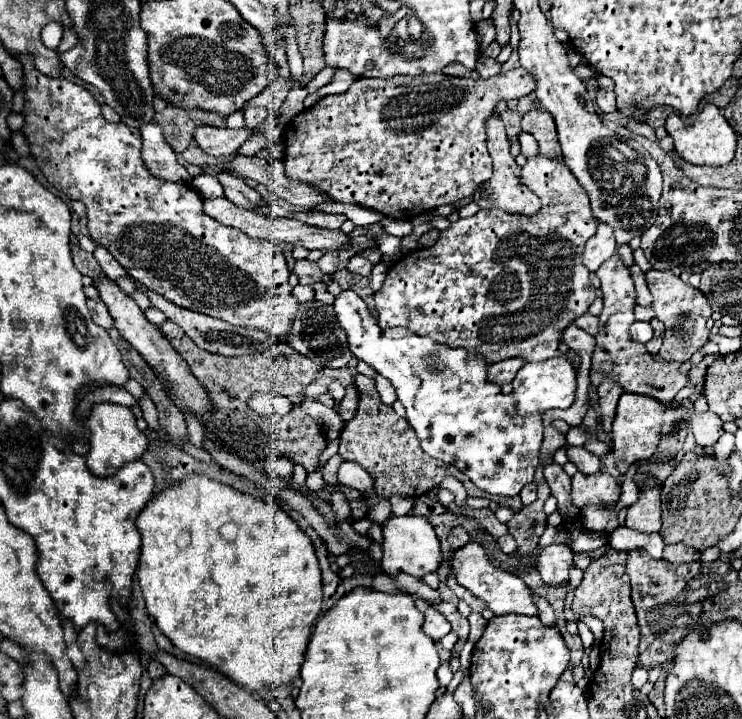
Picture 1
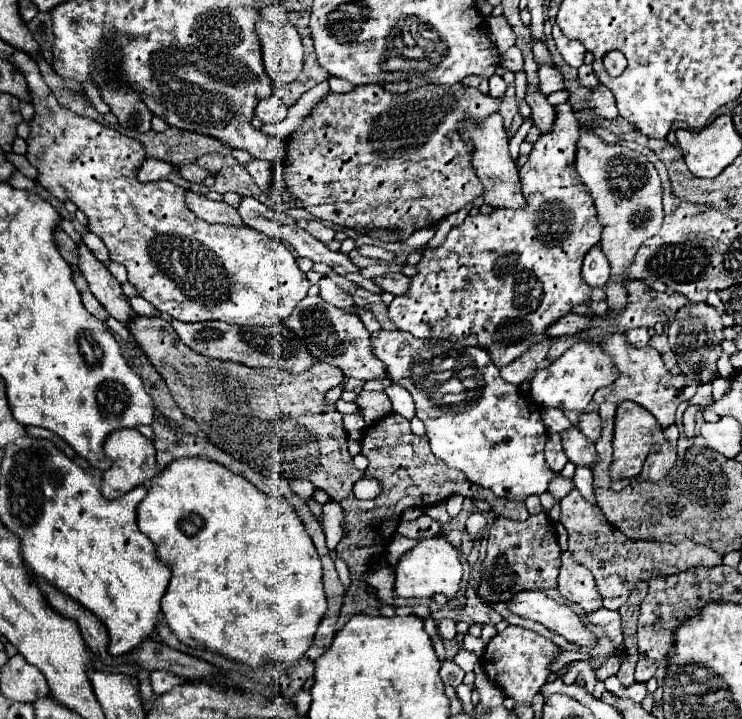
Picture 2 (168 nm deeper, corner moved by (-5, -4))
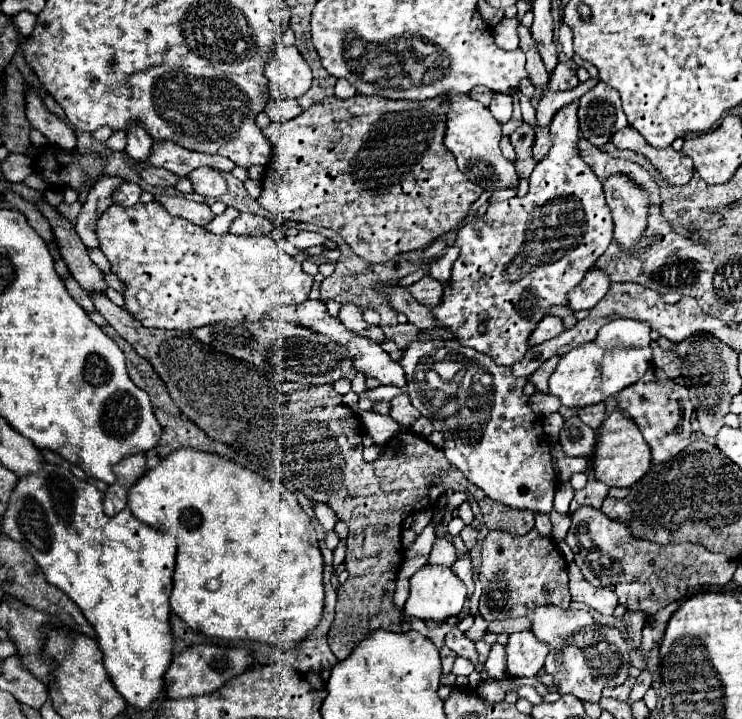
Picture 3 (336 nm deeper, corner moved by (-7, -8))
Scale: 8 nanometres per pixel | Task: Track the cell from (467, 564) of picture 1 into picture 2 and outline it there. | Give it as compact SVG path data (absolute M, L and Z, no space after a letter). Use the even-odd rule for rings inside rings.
M518 592L508 600L508 608L522 618L530 618L546 626L550 632L580 648L596 646L596 636L586 628L580 616L568 604L556 602L544 592Z

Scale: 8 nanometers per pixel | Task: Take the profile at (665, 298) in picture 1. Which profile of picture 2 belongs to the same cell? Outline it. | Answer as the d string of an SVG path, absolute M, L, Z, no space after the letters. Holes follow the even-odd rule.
M686 304L676 320L668 328L670 348L676 354L678 368L684 376L700 376L700 384L710 384L718 376L716 362L722 354L720 342L724 340L724 324L722 316L708 304Z

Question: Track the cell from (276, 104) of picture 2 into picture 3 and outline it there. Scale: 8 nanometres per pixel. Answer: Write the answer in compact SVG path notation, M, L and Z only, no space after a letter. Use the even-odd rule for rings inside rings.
M270 100L266 106L266 114L270 116L272 122L286 122L298 116L302 108L298 106L296 100Z

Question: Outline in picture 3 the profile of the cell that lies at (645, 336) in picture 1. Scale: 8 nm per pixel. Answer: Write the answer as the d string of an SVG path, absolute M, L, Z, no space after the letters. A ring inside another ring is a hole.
M614 320L598 332L596 340L582 344L560 358L556 372L548 380L548 394L570 408L592 406L638 382L650 364L650 326L640 320Z

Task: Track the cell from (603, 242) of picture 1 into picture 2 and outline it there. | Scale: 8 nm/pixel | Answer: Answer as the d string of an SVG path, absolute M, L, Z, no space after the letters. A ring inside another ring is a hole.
M594 246L588 252L588 256L584 258L584 264L582 264L582 280L590 288L602 288L610 280L610 264L608 264L604 252L600 250L600 246Z

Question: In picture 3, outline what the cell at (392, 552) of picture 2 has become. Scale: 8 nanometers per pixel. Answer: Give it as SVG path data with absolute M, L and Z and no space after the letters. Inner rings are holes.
M426 526L426 528L424 528L424 532L416 538L416 542L414 542L410 548L406 548L404 556L406 556L406 558L414 558L414 556L428 556L435 538L436 535L434 528L432 528L432 526Z

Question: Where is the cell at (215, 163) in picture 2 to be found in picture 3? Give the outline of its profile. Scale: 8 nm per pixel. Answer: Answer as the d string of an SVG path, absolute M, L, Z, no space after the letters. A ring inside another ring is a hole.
M200 166L194 172L190 172L188 176L194 184L194 192L202 194L202 196L212 196L218 198L226 192L226 182L224 178L218 174L218 170L208 168L208 166Z

